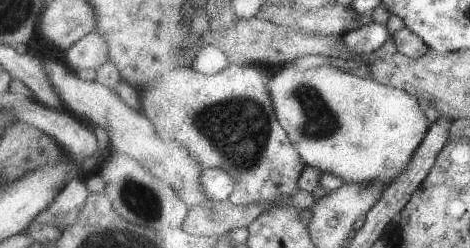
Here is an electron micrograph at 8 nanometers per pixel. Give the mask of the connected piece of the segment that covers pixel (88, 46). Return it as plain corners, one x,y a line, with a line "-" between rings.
95,31
76,41
65,51
66,63
72,71
100,68
107,61
106,41

